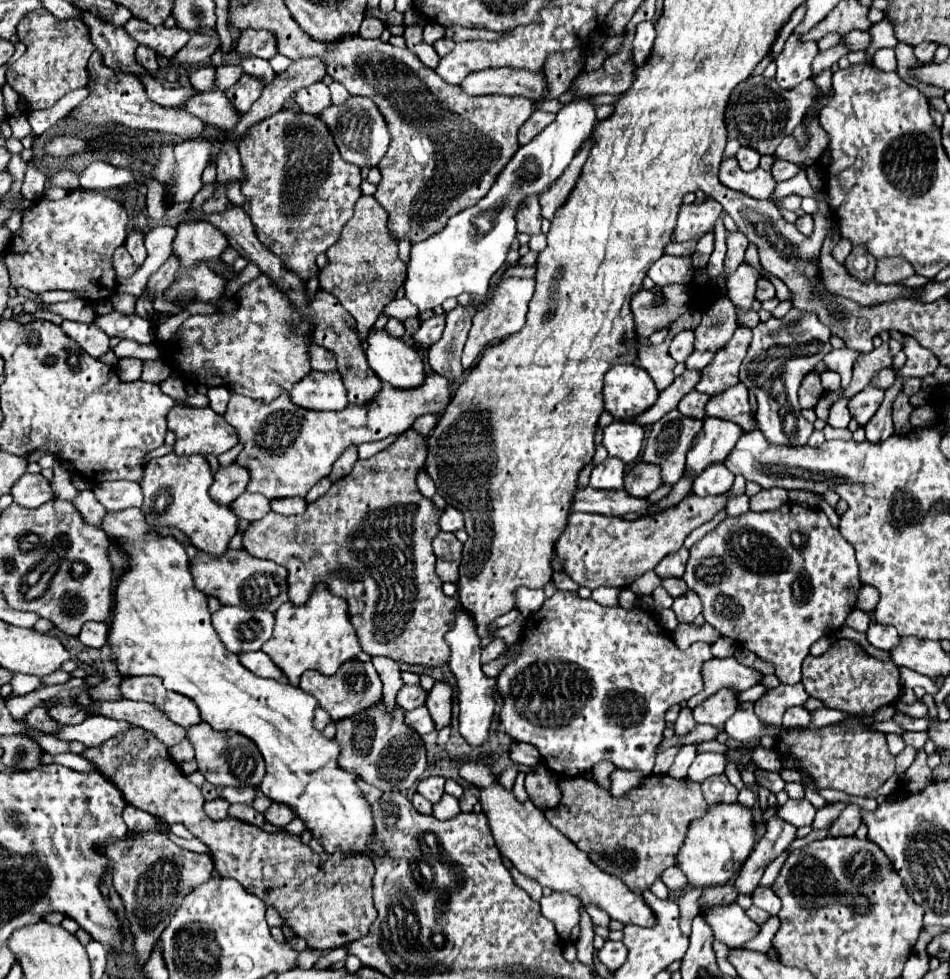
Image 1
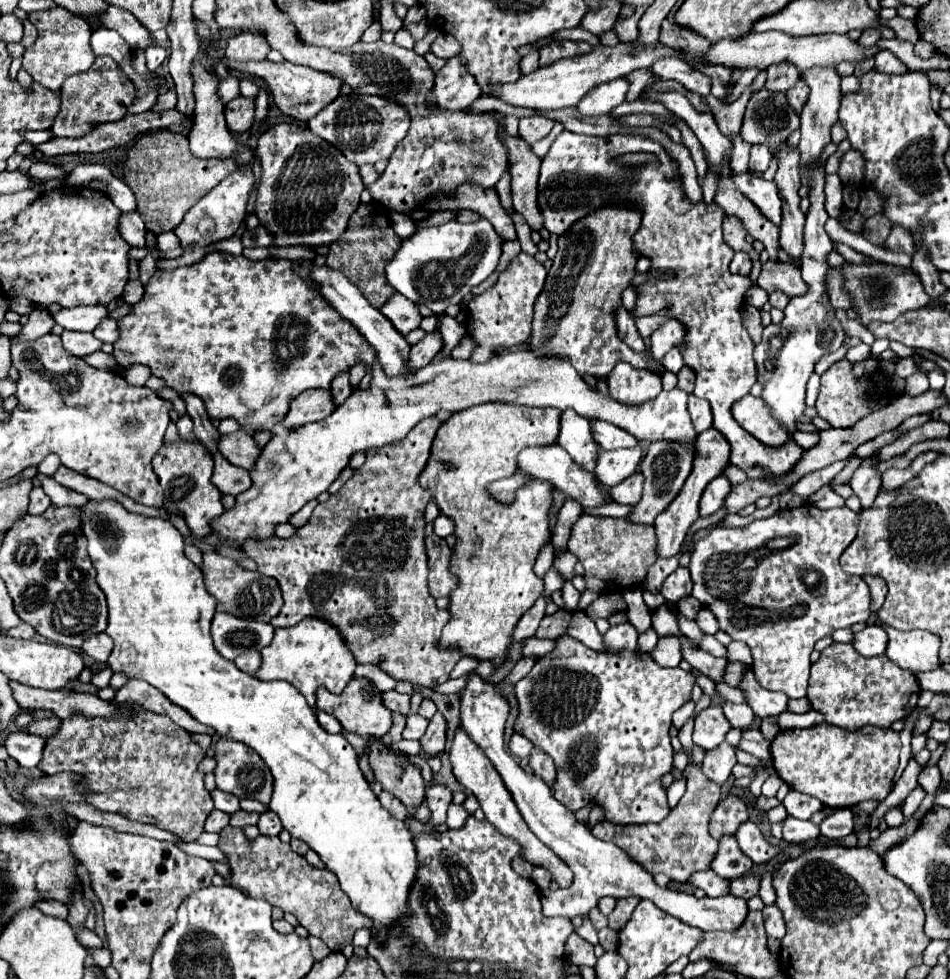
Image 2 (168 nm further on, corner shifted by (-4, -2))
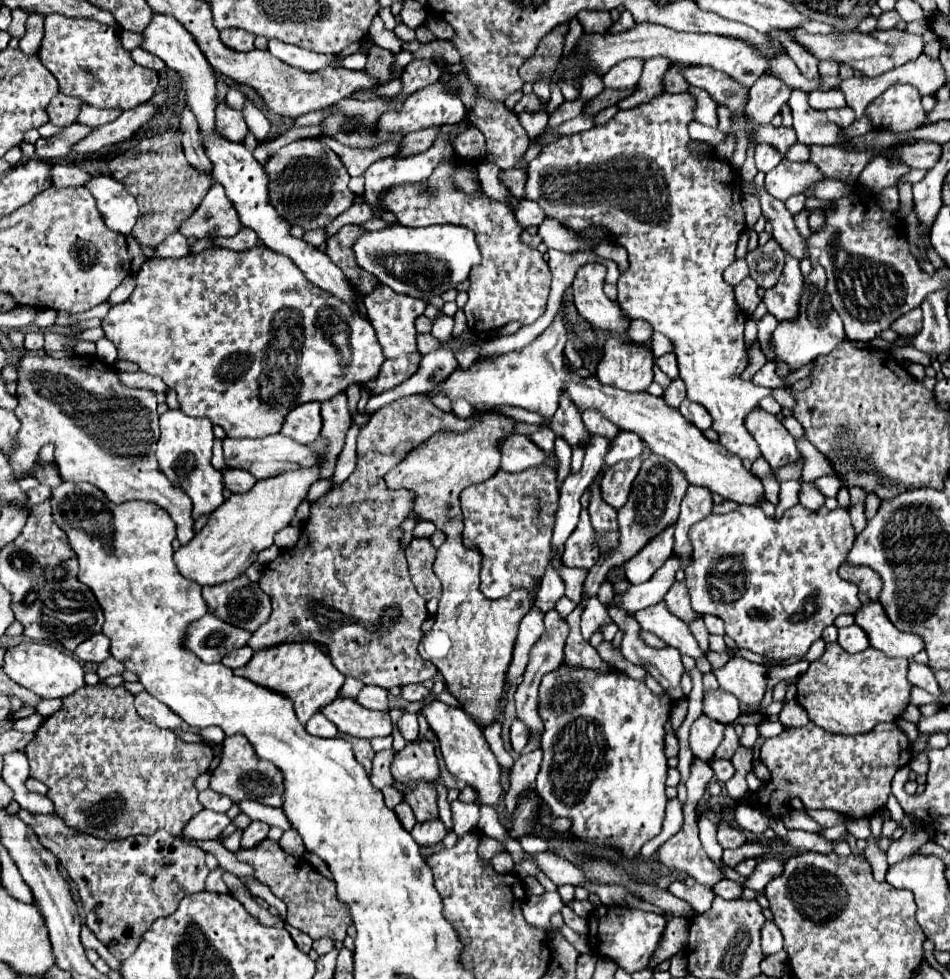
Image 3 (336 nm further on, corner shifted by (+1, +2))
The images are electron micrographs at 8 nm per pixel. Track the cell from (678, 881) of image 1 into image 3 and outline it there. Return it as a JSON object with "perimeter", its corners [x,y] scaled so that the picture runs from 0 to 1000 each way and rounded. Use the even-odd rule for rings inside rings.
{"perimeter":[[[762,898],[752,904],[752,912],[762,918],[777,918],[781,914],[781,906],[768,898]]]}

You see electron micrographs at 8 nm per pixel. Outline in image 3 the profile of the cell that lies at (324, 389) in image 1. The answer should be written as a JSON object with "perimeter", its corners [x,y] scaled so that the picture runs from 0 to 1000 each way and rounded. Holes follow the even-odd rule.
{"perimeter":[[[322,412],[322,414],[314,414],[303,422],[295,442],[307,446],[314,453],[331,453],[337,444],[337,438],[339,438],[337,414]]]}

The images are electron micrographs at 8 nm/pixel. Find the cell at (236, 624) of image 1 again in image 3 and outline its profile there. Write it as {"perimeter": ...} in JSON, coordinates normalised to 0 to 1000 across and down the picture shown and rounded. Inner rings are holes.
{"perimeter":[[[217,626],[196,642],[194,659],[215,677],[234,675],[234,671],[261,657],[265,647],[251,642],[234,632]]]}

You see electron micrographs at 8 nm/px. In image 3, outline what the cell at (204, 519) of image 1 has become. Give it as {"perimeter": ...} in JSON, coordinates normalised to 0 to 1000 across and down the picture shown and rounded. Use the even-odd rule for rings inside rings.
{"perimeter":[[[177,418],[173,424],[168,424],[168,450],[164,459],[164,467],[168,473],[171,483],[185,495],[189,495],[196,506],[204,514],[204,530],[223,524],[236,514],[236,495],[234,495],[234,485],[221,475],[223,469],[223,453],[225,453],[225,442],[223,442],[223,432],[217,430],[217,426],[198,426],[189,418]]]}

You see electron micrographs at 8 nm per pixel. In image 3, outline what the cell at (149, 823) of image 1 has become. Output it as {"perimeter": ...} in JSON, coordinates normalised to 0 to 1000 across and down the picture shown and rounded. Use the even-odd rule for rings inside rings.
{"perimeter":[[[255,896],[255,902],[263,908],[263,912],[265,912],[267,916],[276,916],[282,924],[291,926],[291,928],[295,931],[295,937],[297,937],[297,939],[301,937],[301,924],[299,924],[291,914],[286,914],[286,910],[284,910],[280,904],[276,904],[274,900],[269,900],[269,898],[265,898],[265,896]]]}

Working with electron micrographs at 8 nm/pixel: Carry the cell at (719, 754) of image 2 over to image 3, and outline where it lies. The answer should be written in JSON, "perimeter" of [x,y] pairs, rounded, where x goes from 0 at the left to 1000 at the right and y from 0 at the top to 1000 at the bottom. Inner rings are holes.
{"perimeter":[[[764,741],[764,745],[762,745],[762,755],[760,755],[760,759],[756,761],[752,773],[771,775],[771,771],[775,769],[775,765],[777,765],[777,751],[775,751],[775,747],[773,747],[771,741]]]}

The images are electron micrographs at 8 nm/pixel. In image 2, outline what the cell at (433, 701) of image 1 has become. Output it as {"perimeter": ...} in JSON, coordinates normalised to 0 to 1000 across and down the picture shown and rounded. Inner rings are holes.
{"perimeter":[[[460,726],[449,743],[449,749],[443,755],[443,767],[447,767],[449,771],[460,771],[466,767],[468,763],[468,753],[471,753],[471,736],[464,730],[464,726]]]}

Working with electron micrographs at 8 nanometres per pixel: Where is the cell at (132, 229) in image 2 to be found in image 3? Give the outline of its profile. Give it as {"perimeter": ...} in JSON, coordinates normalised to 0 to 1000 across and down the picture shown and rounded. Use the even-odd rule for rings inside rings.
{"perimeter":[[[97,181],[91,189],[101,203],[109,228],[128,240],[135,240],[145,224],[143,203],[120,181]]]}

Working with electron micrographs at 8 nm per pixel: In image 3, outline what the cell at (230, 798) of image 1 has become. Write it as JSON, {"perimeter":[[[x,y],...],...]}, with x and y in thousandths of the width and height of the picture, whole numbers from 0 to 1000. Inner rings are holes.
{"perimeter":[[[223,806],[213,808],[213,810],[208,812],[208,816],[211,816],[211,820],[213,820],[217,826],[227,828],[227,830],[238,830],[238,828],[244,824],[244,816],[242,816],[242,814],[229,812],[229,810],[225,810]]]}

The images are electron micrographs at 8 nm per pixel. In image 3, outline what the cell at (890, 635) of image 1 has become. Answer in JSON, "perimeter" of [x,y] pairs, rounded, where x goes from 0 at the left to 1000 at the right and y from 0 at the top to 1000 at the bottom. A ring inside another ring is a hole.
{"perimeter":[[[903,638],[882,642],[882,659],[893,667],[905,667],[916,661],[912,647]]]}

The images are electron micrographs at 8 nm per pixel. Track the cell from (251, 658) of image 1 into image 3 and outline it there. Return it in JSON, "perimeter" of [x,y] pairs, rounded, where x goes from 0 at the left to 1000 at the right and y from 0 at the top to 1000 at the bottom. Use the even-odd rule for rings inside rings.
{"perimeter":[[[255,661],[255,663],[246,663],[246,667],[240,667],[236,673],[234,673],[234,677],[238,679],[238,681],[242,681],[242,683],[251,683],[251,681],[255,681],[255,679],[259,679],[263,673],[265,673],[265,663],[263,661]]]}

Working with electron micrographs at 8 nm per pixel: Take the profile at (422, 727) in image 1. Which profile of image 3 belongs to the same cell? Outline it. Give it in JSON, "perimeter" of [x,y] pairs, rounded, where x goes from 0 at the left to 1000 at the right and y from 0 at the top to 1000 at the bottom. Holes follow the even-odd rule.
{"perimeter":[[[425,728],[419,734],[419,745],[425,751],[427,757],[438,757],[440,755],[440,734],[436,728]]]}

